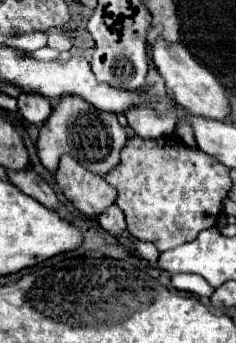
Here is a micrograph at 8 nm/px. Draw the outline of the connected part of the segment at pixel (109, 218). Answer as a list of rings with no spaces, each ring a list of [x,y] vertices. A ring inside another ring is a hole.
[[[117,206],[107,208],[101,216],[99,216],[99,224],[103,230],[107,230],[113,236],[121,236],[125,232],[125,216]]]

